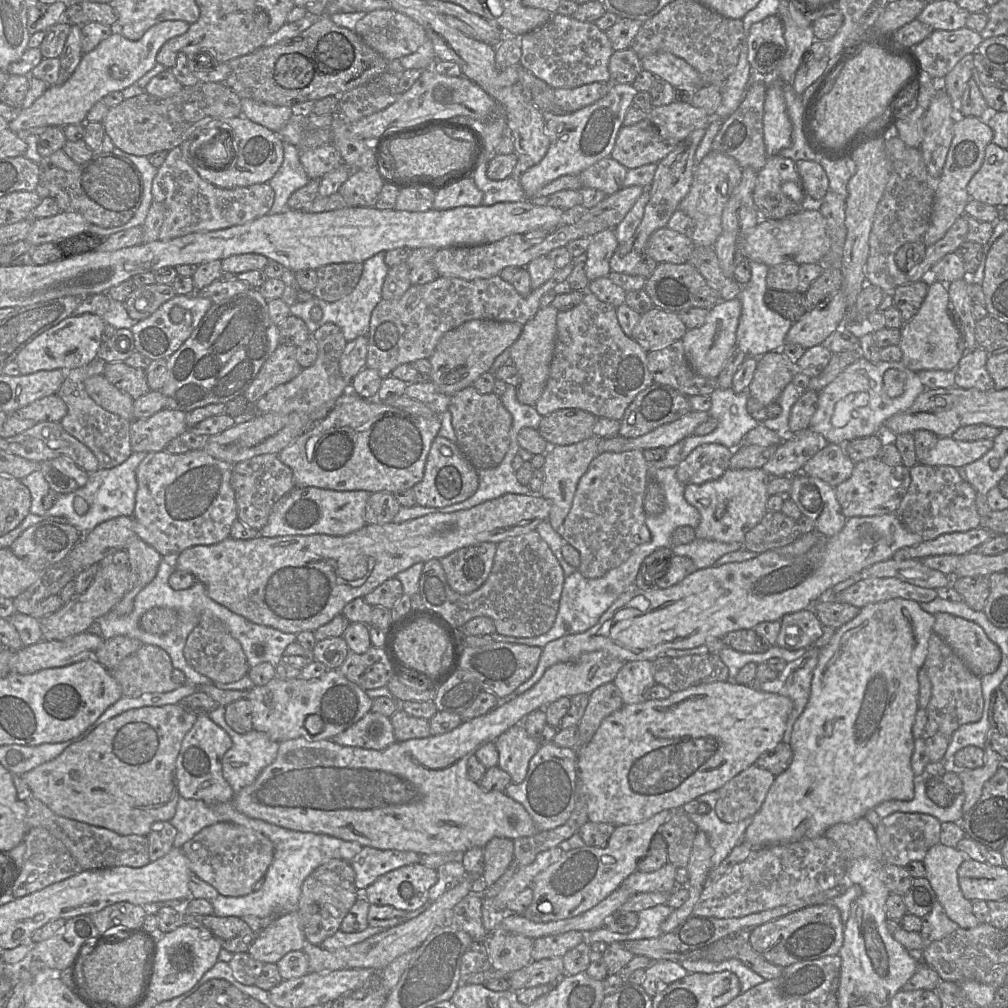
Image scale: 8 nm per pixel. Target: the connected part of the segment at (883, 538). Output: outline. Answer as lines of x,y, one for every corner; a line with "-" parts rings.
896,514
852,517
846,520
838,534
829,539
821,537
818,545
799,556
782,556
773,549
742,562
729,562
720,566
698,569
669,588
642,590
633,587
619,596
602,614
598,622
587,631
565,635
547,643
542,648
534,674
513,693
500,699
500,702
515,698
531,688
552,665
575,661
584,653
603,651
623,662
653,661
669,650
696,648
703,646
707,639
722,639
732,631
754,629
761,622
780,621
787,614
812,608
815,602
830,593
830,589
836,584
850,577
858,577
875,563
892,559
899,549
916,546
922,541
920,535
910,532
901,524

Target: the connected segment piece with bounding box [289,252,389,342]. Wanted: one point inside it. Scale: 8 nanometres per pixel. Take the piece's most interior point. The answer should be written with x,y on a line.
352,313

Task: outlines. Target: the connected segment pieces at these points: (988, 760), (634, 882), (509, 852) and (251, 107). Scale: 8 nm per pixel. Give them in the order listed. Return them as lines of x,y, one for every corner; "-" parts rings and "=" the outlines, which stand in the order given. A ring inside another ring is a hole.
986,742
984,748
985,762
983,766
975,769
955,769
963,784
963,794
965,796
962,806
963,813
969,810
979,800
983,785
989,780
997,771
1002,763
1002,759
992,746
=
667,862
653,872
636,870
622,882
620,887
636,894
644,892
673,892
677,885
680,885
675,880
676,869
677,867
=
494,837
483,847
482,877
486,887
491,887
507,870
513,861
514,841
=
241,98
242,115
273,132
279,132
293,115
288,106
274,106
250,98

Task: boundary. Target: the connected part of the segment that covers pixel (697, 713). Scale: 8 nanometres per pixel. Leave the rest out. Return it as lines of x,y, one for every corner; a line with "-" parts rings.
733,680
717,681
692,686
682,691
672,692
665,699
647,699
636,704
624,704
619,710
607,716
591,740
577,749
577,778
584,785
587,812
590,821
609,823
615,826
644,822
655,814
668,809
679,809
698,796
720,789
734,776
756,763
764,753
774,749
783,741
788,717
793,709
790,698
777,693
761,691
754,685
742,685

